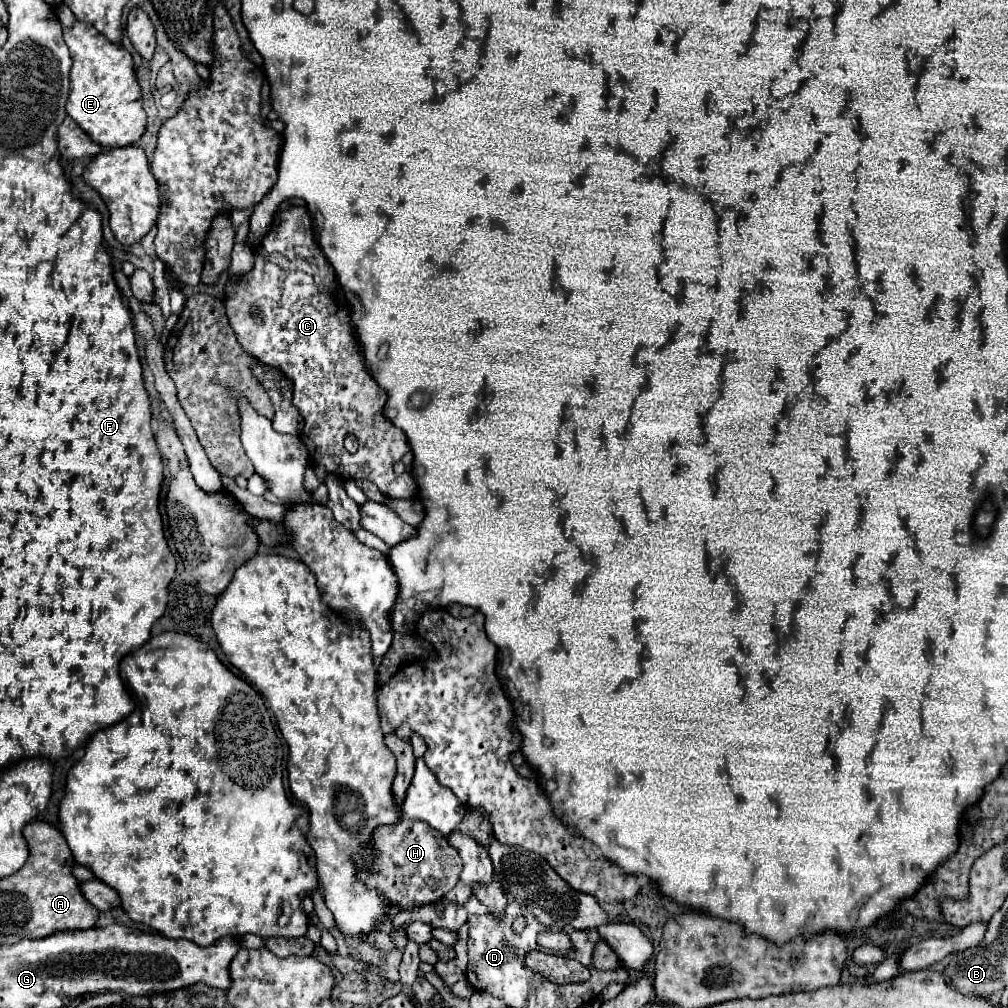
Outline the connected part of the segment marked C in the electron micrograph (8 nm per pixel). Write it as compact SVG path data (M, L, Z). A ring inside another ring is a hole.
M291 207L291 209L285 209L285 211L277 211L275 213L275 219L273 219L273 227L269 229L269 233L261 239L261 245L255 249L255 265L253 265L253 269L249 271L249 273L245 273L245 275L231 275L229 277L229 285L225 287L225 307L227 307L227 317L229 317L229 323L231 323L231 327L233 327L233 331L235 331L235 335L237 335L237 339L239 339L239 343L245 347L245 351L249 351L259 363L263 363L263 365L269 365L269 367L277 367L277 369L281 369L291 381L293 381L293 405L299 409L299 413L301 413L301 417L303 417L303 431L301 431L301 441L303 441L303 445L307 447L307 451L309 451L309 461L311 461L311 467L313 467L313 471L315 471L315 475L317 475L317 479L323 483L329 475L335 475L335 477L339 477L339 479L343 479L343 481L347 481L347 479L369 479L371 483L375 483L377 487L379 487L379 491L385 495L385 497L389 497L389 499L413 499L413 497L417 497L419 495L419 489L417 489L417 481L411 477L411 475L395 475L393 473L393 463L395 461L399 461L411 447L409 447L409 443L407 443L407 437L405 437L405 433L401 431L401 429L397 429L385 415L383 415L383 407L385 407L385 401L387 401L387 393L377 385L377 381L369 375L369 371L365 369L365 359L363 359L363 349L361 349L361 343L355 339L355 335L353 335L353 331L355 331L355 327L353 327L353 323L351 323L351 317L349 317L349 303L345 301L345 295L343 295L343 289L341 289L341 285L337 283L337 279L335 279L335 271L333 271L333 267L329 265L329 261L325 259L325 253L321 251L321 247L319 247L319 243L317 243L317 239L315 239L315 231L313 231L313 223L311 223L311 217L309 217L309 213L307 213L307 209L305 207ZM251 307L257 307L259 309L259 313L261 313L261 323L259 321L255 321L251 315L249 315L249 309ZM347 435L355 435L357 437L357 443L359 443L359 451L355 453L355 455L351 455L351 453L347 453L345 451L345 447L343 447L343 439L347 437Z

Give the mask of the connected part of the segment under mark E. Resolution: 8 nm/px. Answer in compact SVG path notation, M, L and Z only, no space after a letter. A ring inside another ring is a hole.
M61 3L55 13L73 59L71 93L67 101L69 117L103 147L133 145L145 133L147 113L143 109L141 87L133 71L131 53L123 45L105 39L93 25L79 21L65 3Z

